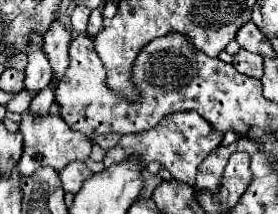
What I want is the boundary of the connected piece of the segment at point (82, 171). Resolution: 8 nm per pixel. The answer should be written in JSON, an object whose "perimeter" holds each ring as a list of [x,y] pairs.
{"perimeter":[[[72,161],[62,171],[58,171],[58,175],[62,179],[62,185],[64,185],[66,193],[78,193],[78,189],[92,175],[92,171],[86,167],[84,161]]]}

